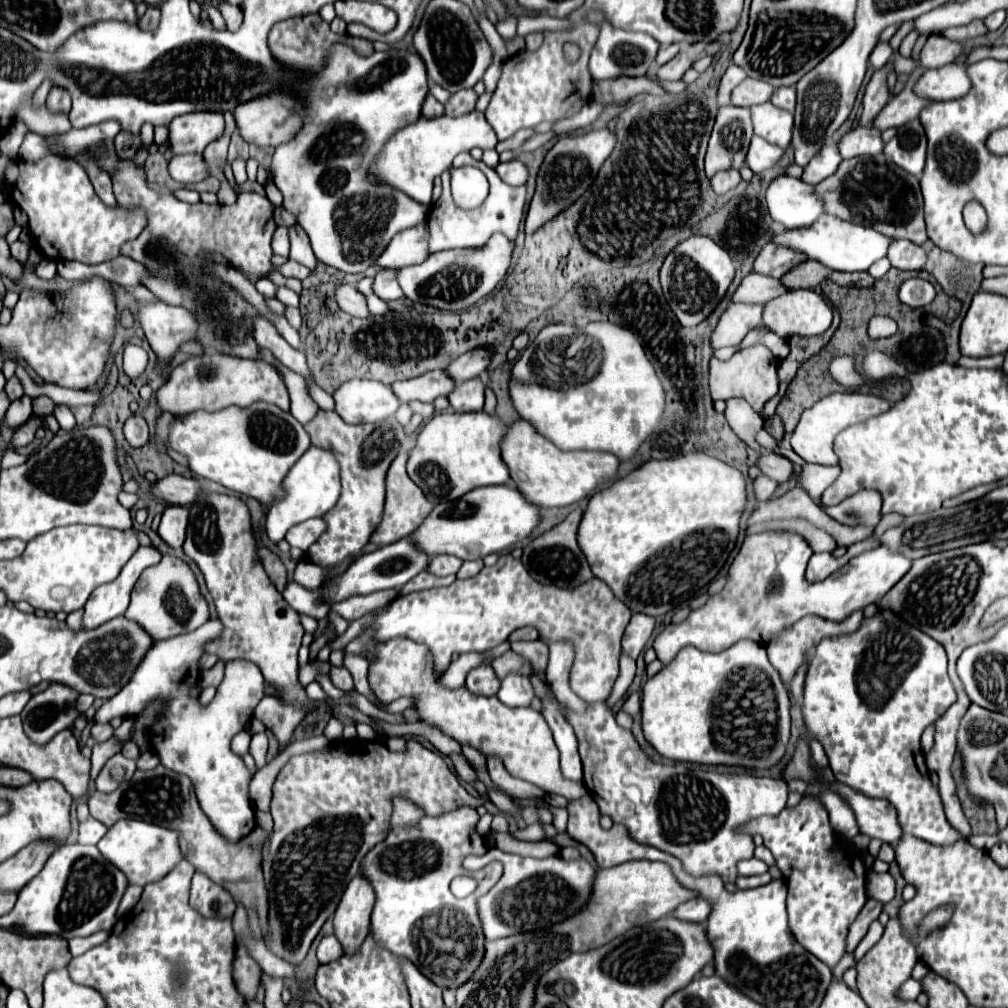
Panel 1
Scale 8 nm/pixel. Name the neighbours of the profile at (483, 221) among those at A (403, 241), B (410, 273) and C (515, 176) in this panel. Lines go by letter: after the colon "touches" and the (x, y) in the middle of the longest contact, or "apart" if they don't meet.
A: touches (427, 237)
B: touches (475, 247)
C: touches (504, 182)

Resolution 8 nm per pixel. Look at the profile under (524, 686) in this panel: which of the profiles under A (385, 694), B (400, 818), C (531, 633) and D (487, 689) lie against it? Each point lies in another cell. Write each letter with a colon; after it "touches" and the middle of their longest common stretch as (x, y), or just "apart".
A: touches (509, 705)
B: apart
C: apart
D: touches (499, 686)

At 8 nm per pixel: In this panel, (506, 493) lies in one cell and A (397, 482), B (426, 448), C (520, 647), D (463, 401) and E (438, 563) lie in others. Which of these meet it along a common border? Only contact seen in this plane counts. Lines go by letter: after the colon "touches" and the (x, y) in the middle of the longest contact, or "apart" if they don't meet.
A: touches (423, 521)
B: touches (470, 491)
C: apart
D: apart
E: touches (448, 554)

